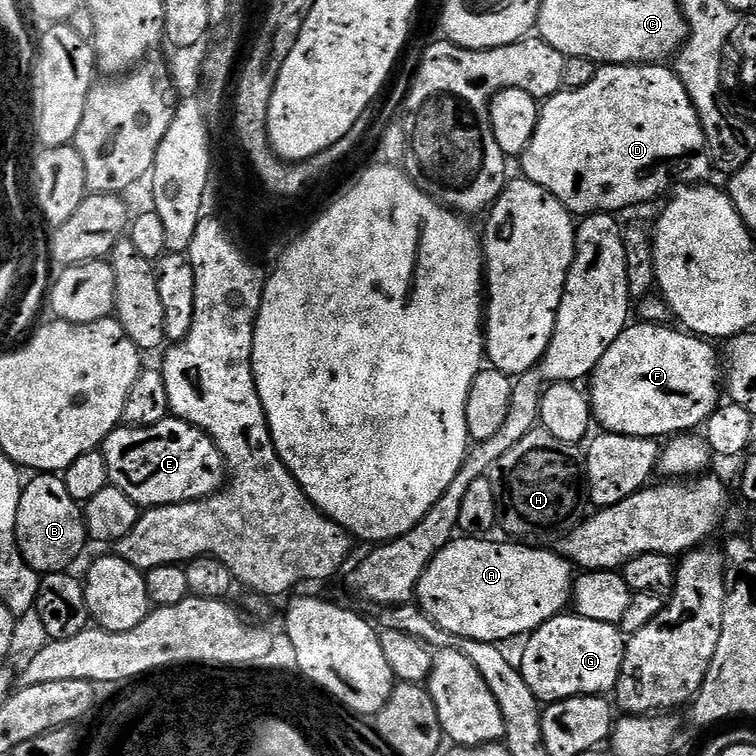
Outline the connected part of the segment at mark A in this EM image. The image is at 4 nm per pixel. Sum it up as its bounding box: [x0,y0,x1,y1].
[415,538,574,644]

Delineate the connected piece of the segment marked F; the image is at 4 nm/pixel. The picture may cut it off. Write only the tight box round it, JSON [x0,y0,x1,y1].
[590,322,722,440]

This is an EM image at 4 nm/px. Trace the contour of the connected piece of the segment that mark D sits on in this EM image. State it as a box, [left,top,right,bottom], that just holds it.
[518,64,705,217]

